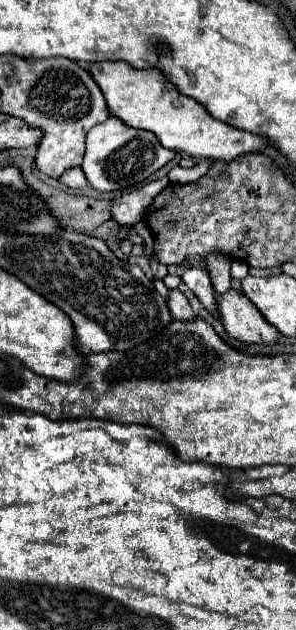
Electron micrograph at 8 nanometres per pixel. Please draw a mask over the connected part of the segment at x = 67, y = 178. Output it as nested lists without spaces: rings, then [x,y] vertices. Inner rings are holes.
[[[72,167],[72,169],[64,171],[62,177],[60,177],[60,181],[62,181],[66,187],[70,187],[70,189],[84,189],[84,187],[88,185],[86,175],[84,175],[84,171],[82,171],[80,167]]]

